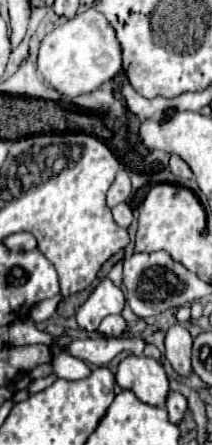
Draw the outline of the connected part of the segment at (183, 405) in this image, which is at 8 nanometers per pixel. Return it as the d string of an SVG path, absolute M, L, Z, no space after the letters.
M172 391L168 395L168 399L166 399L166 411L168 411L170 423L180 425L182 419L184 419L184 415L188 413L188 401L186 401L186 397L182 397L180 393Z

